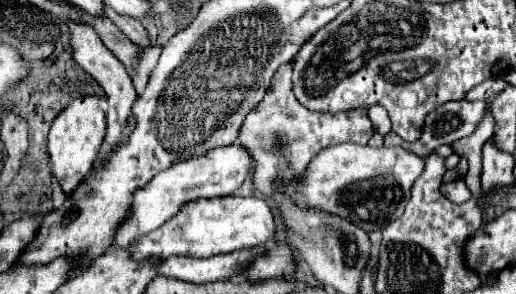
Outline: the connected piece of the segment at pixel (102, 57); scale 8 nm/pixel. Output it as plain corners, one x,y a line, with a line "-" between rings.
66,22
68,28
70,28
70,34
72,34
72,48
74,48
74,60
90,74
98,80
98,84
104,88
106,96
108,96
108,110
106,110
106,116
108,116
108,132
106,132
106,142
100,150
100,156
98,160
104,158
104,154
108,154
114,146
122,144
128,134
130,134
130,126
134,126
130,122
130,110
132,110
132,104
136,100
136,90
134,90
134,84
132,84
132,78
130,74
126,72
124,64
118,62
118,58
114,58
114,54
110,54
106,50
106,46
102,46
102,42
98,42
98,34
94,34
94,30
86,30
86,26
78,26
74,22

